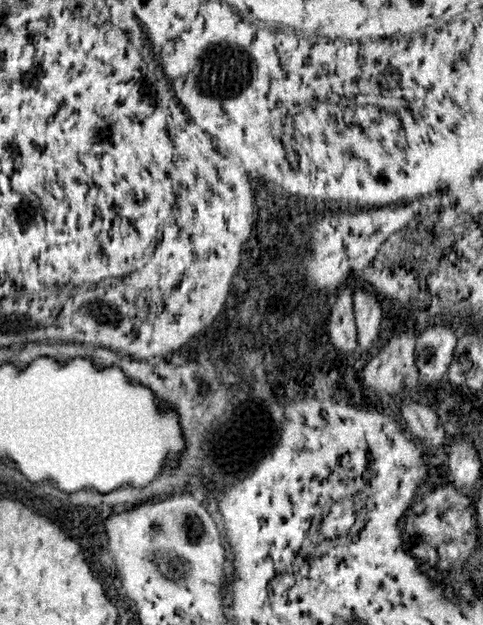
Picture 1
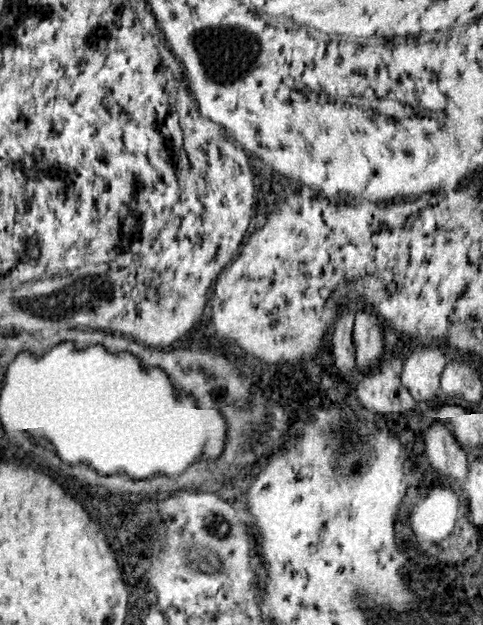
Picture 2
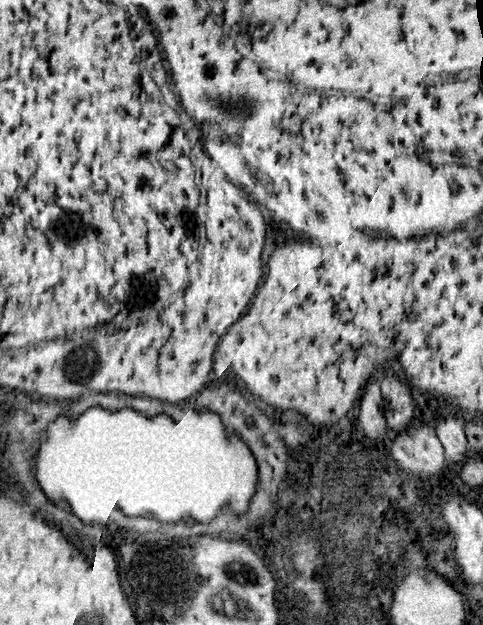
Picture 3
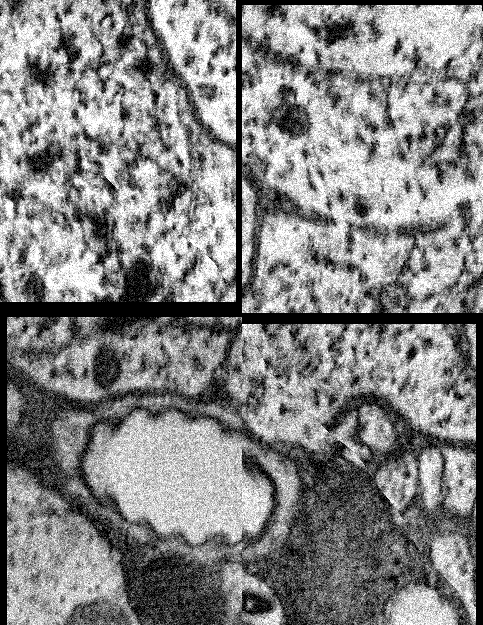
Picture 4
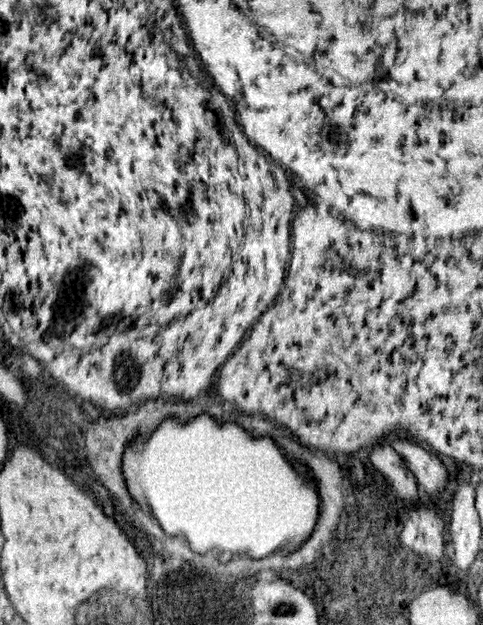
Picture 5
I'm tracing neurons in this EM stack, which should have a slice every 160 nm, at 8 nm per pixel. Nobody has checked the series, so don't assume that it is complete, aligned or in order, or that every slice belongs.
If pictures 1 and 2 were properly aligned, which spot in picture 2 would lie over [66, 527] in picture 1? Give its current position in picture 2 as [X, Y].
[69, 508]

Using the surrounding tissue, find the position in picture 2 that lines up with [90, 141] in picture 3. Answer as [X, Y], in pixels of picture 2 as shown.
[82, 82]

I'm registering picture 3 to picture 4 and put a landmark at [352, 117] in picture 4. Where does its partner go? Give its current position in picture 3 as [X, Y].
[364, 138]

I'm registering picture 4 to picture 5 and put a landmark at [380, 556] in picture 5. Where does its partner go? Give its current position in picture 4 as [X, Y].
[364, 555]

